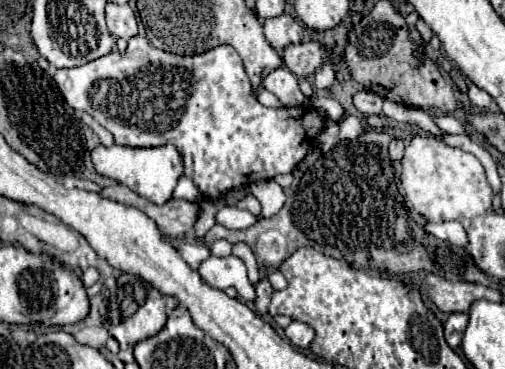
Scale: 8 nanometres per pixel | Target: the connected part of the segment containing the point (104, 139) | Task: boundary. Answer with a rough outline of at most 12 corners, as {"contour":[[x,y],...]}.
{"contour":[[90,115],[82,121],[100,137],[100,145],[114,145],[112,135]]}

